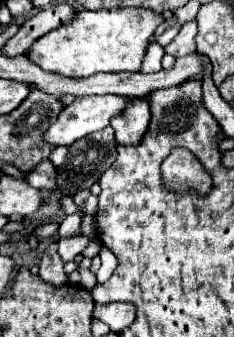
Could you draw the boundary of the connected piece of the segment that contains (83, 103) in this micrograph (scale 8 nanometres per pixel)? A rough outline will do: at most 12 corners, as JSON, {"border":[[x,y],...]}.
{"border":[[77,98],[43,134],[71,146],[103,130],[129,98]]}

